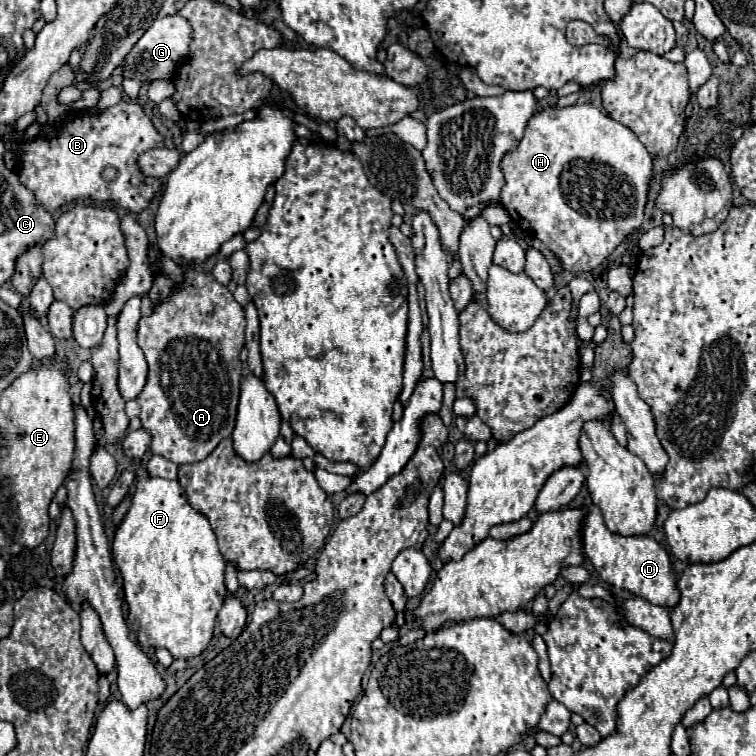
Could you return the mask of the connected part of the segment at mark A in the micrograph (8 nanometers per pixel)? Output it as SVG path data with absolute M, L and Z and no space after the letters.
M186 269L186 283L174 291L168 303L160 303L154 307L150 317L140 319L138 329L138 345L148 361L148 381L142 393L138 395L138 403L142 407L140 419L142 427L152 433L150 451L154 455L162 455L176 465L196 463L206 459L220 441L230 437L236 419L238 407L238 391L242 379L242 363L238 359L244 347L244 307L236 303L228 287L220 285L214 277L206 273L196 273L194 269Z

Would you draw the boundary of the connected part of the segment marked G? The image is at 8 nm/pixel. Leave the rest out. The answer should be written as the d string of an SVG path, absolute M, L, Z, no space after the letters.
M168 15L152 23L152 27L140 37L140 41L134 45L134 49L126 55L122 61L124 67L124 77L140 79L144 81L156 81L156 79L170 79L172 73L184 63L188 55L188 47L192 43L192 27L190 21L184 19L182 15Z

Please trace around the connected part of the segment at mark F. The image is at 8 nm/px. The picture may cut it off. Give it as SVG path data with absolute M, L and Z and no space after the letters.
M148 477L148 479L142 479L138 481L138 487L136 487L136 493L132 497L132 505L124 517L124 521L120 523L120 527L116 529L116 535L114 535L114 543L112 543L112 555L114 555L114 563L122 575L122 587L124 587L124 599L126 599L126 605L128 605L128 621L134 629L134 637L136 641L142 645L142 647L154 647L154 649L168 649L172 653L174 659L192 659L196 655L200 655L210 639L212 639L212 633L214 633L214 625L216 625L216 615L220 611L220 605L224 603L224 595L226 595L226 585L224 585L224 557L220 555L218 551L218 543L216 543L216 535L208 523L208 519L202 515L202 513L196 513L186 497L184 497L184 491L182 487L178 485L178 481L168 481L168 479L158 479L158 477Z

